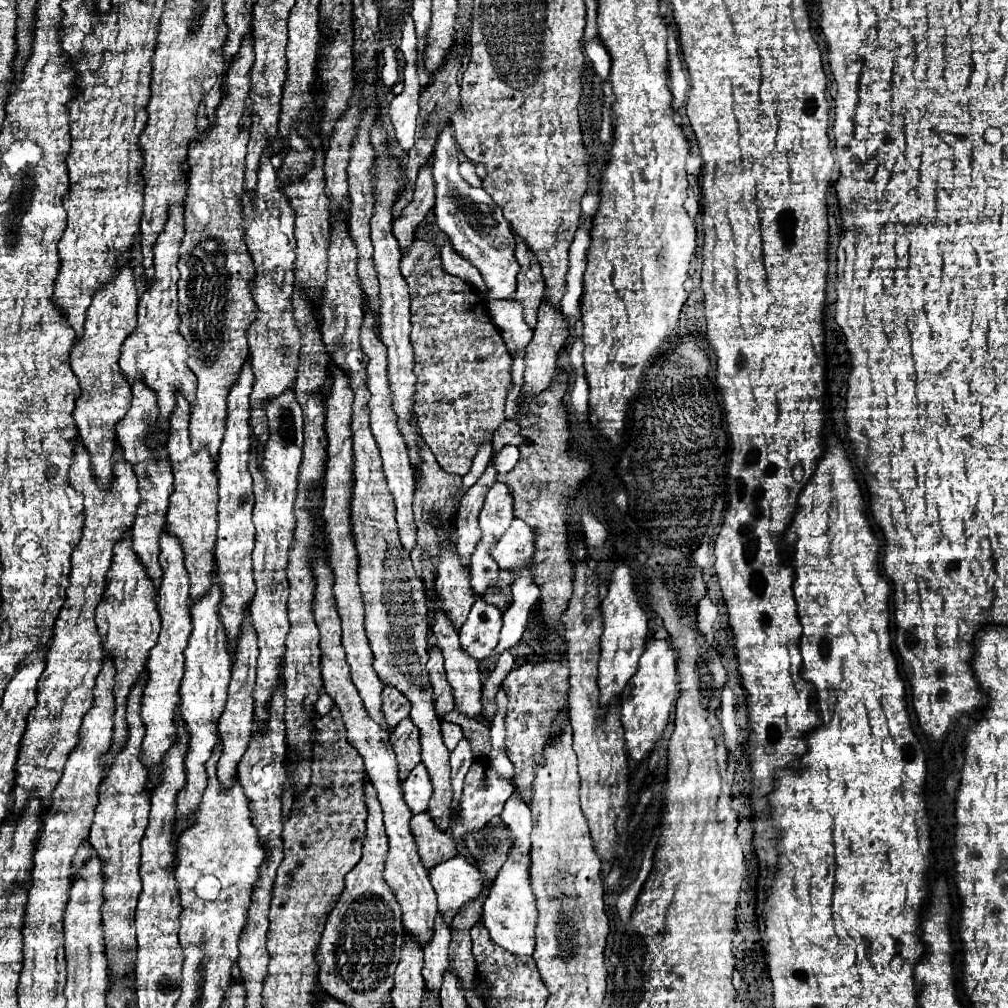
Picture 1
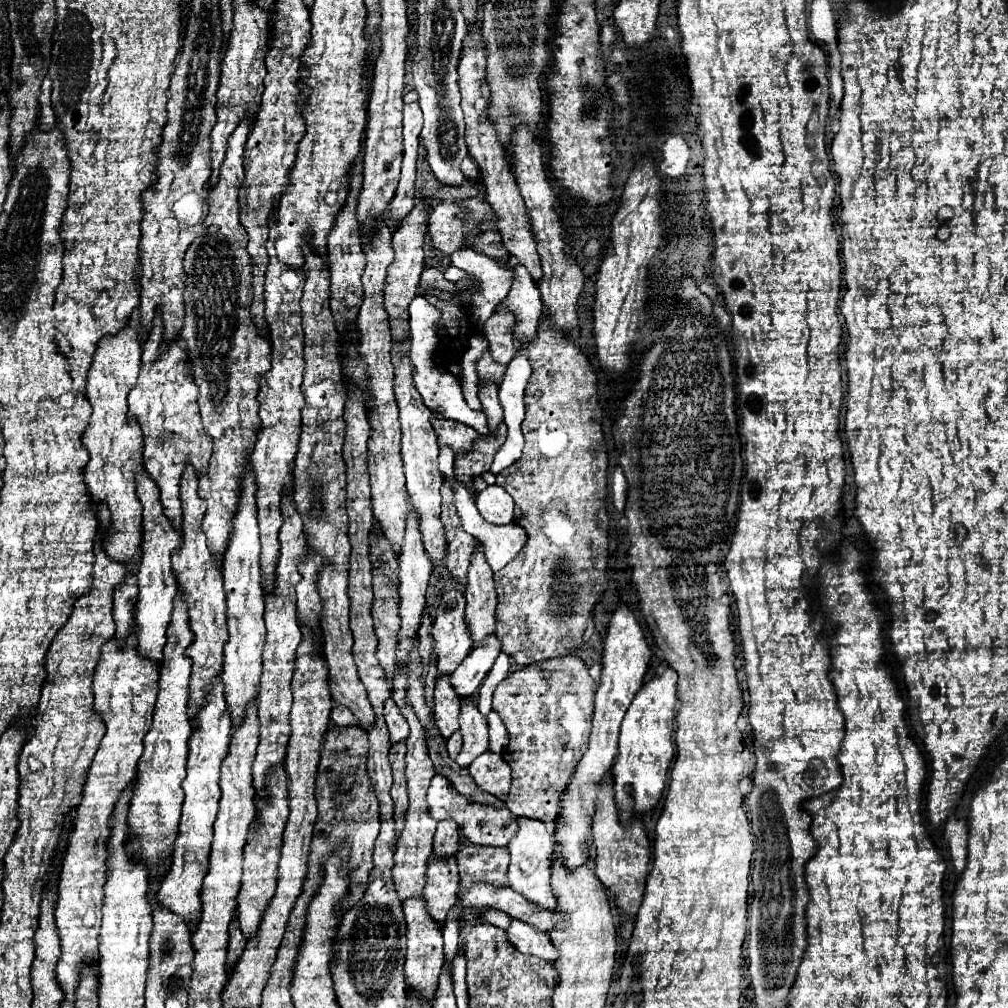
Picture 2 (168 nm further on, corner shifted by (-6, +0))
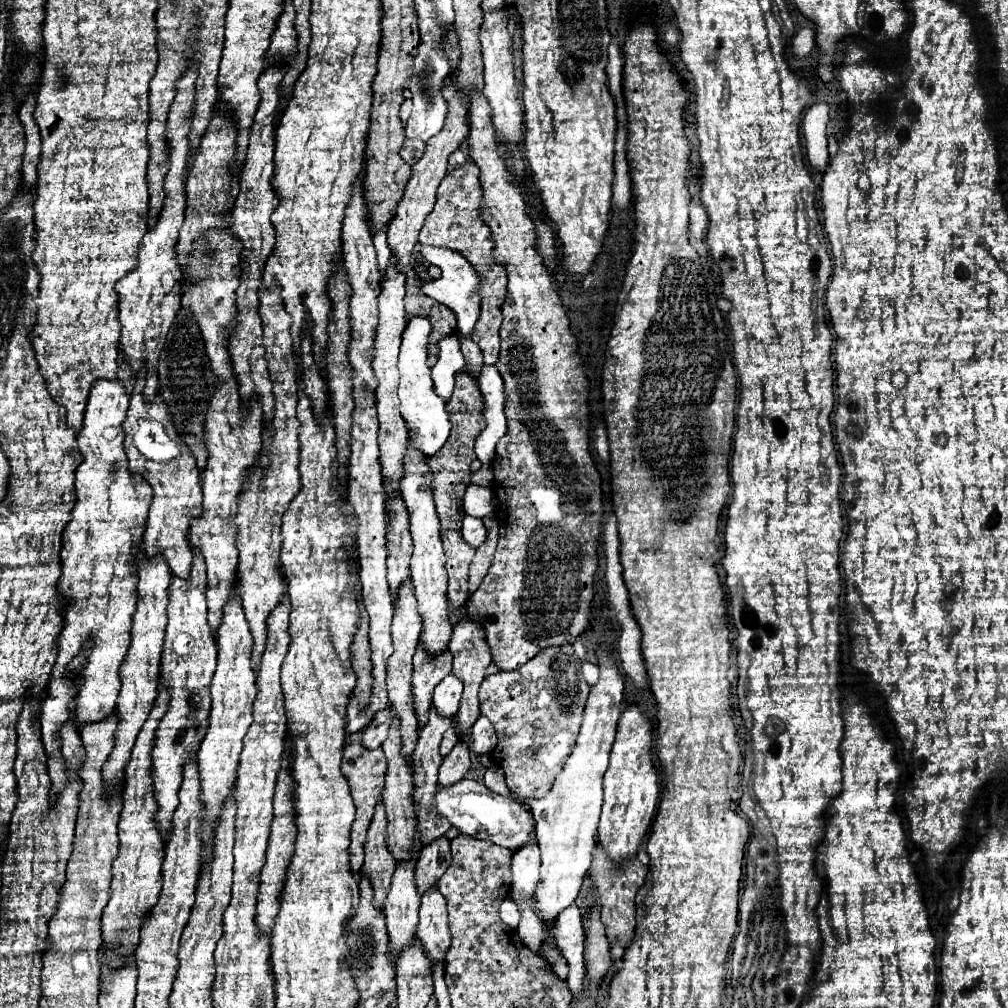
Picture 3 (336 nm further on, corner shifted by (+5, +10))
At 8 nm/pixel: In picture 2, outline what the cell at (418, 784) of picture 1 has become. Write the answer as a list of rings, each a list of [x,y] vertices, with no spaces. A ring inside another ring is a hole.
[[[435,775],[431,779],[429,791],[427,791],[427,801],[429,801],[429,813],[433,819],[443,821],[443,819],[451,819],[459,825],[459,829],[463,831],[463,835],[475,843],[475,845],[491,845],[491,847],[507,847],[511,837],[515,835],[517,829],[517,817],[509,813],[509,809],[497,809],[491,805],[483,805],[477,801],[471,801],[467,797],[463,797],[461,793],[457,793],[457,789],[443,777],[443,775]]]

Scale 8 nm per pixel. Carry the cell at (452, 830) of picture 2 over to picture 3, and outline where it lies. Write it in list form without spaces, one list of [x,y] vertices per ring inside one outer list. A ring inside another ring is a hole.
[[[438,837],[426,843],[416,863],[416,885],[420,887],[420,891],[424,891],[424,887],[432,887],[432,883],[436,883],[440,875],[448,869],[448,863],[450,841],[446,837]]]

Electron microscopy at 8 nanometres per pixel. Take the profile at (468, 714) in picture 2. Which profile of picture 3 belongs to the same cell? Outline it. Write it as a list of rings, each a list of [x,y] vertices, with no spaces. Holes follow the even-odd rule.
[[[460,739],[454,749],[444,757],[442,767],[440,767],[440,775],[438,775],[438,783],[456,783],[456,779],[462,779],[464,773],[470,767],[470,747],[468,741]]]

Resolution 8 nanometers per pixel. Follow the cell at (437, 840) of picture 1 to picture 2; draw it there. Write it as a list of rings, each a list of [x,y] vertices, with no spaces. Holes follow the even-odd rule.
[[[455,857],[447,859],[433,859],[427,867],[427,885],[423,891],[423,897],[427,901],[427,911],[439,927],[443,927],[443,921],[447,917],[447,909],[455,905],[455,895],[459,891],[459,875],[457,875],[457,861]]]

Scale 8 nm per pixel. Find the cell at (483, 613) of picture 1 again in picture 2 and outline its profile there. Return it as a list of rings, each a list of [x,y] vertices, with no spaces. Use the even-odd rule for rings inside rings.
[[[491,635],[491,637],[487,637],[487,641],[481,647],[473,649],[465,657],[465,661],[449,677],[451,687],[455,689],[457,697],[473,697],[475,695],[481,681],[485,679],[485,675],[493,667],[499,651],[501,651],[499,639],[495,635]]]

